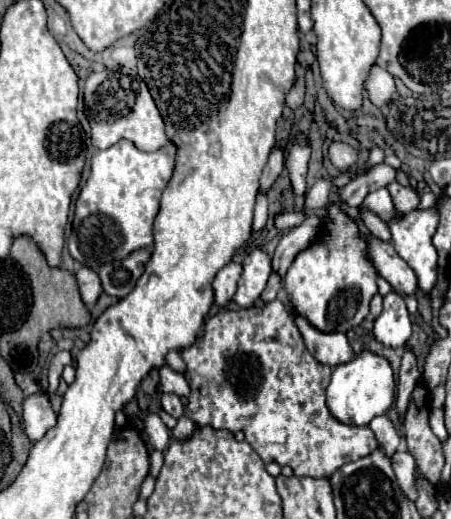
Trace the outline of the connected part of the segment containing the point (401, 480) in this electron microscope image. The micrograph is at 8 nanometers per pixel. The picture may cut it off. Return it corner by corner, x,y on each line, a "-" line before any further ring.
396,451
392,455
392,469
396,473
398,485
404,491
404,495
410,501
418,499
418,489
416,489
416,463
414,457
408,451

